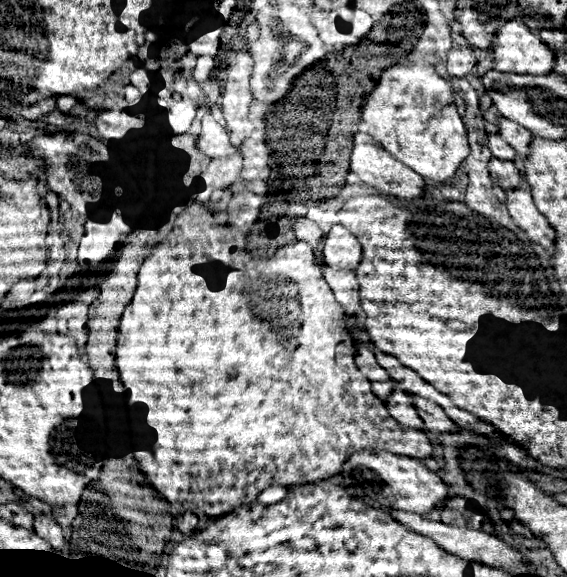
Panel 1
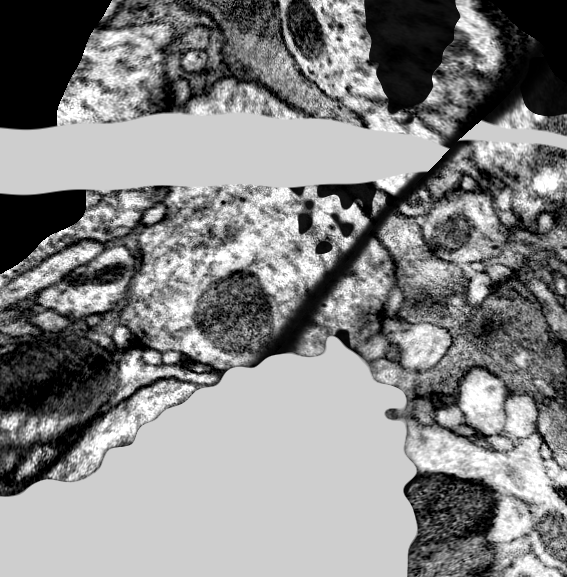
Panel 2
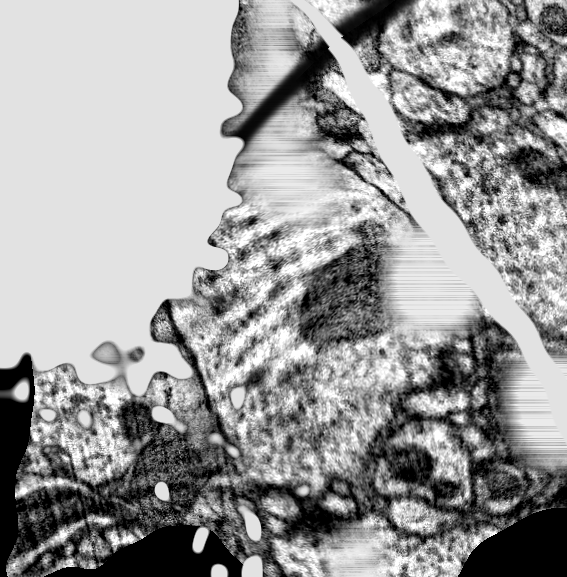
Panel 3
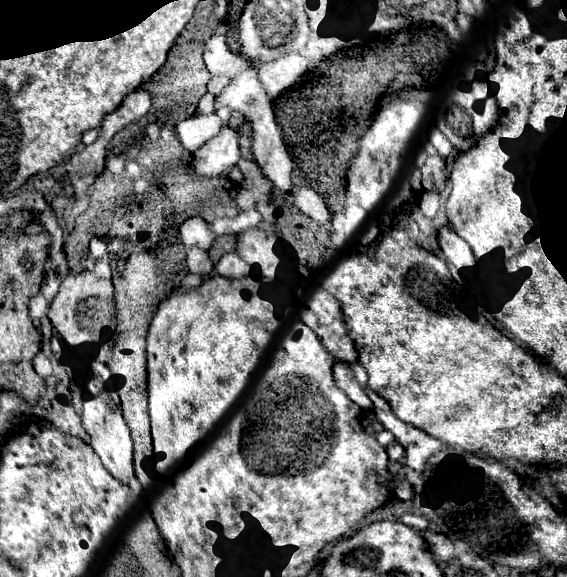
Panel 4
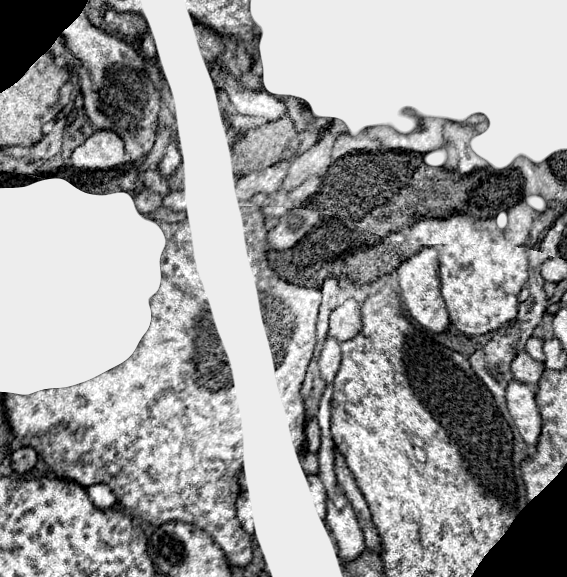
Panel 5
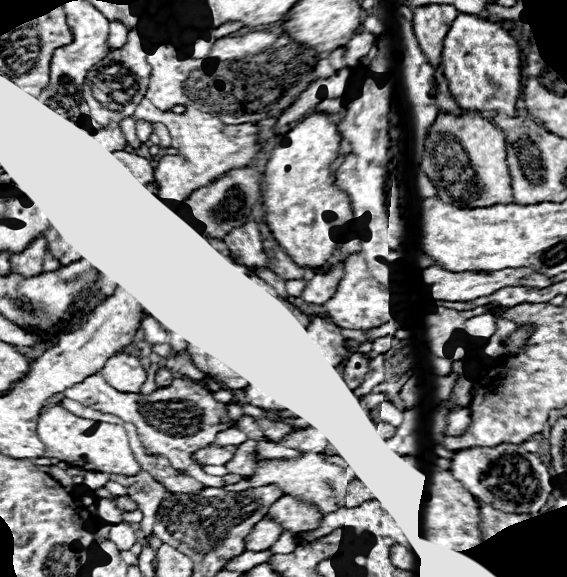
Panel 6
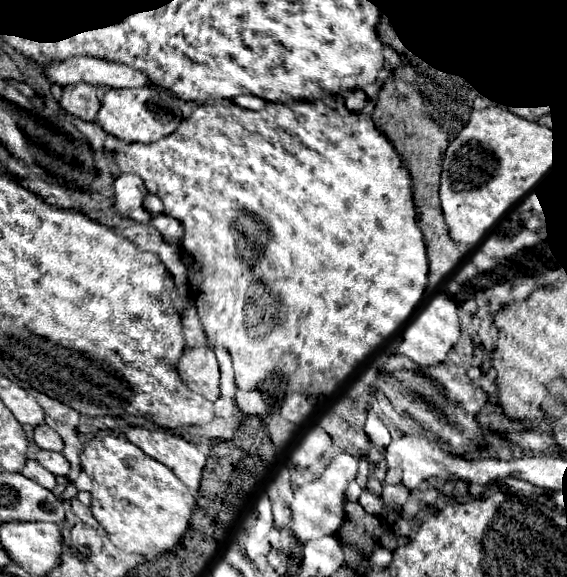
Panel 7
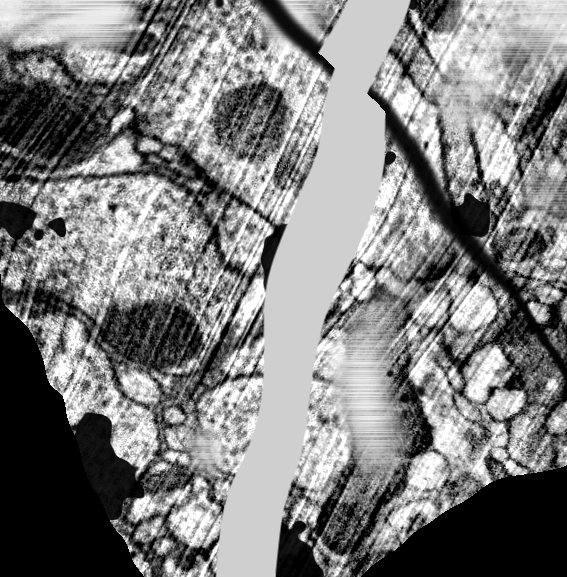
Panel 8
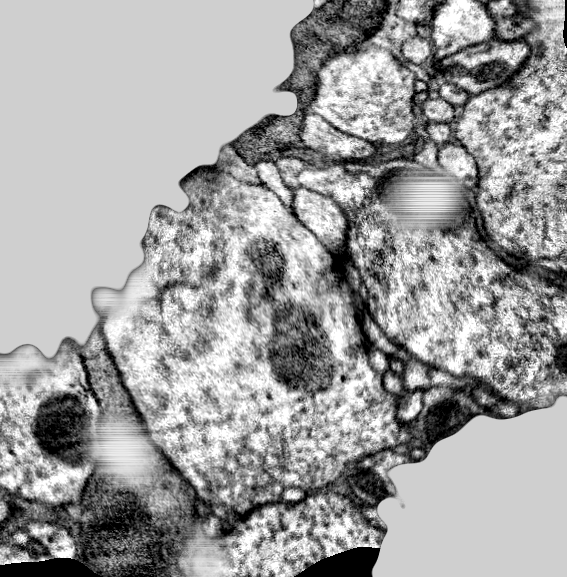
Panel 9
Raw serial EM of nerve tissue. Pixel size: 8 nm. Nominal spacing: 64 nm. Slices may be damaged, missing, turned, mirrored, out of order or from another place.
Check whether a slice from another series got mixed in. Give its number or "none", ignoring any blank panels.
6

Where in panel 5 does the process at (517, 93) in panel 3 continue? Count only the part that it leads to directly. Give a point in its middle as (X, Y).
(526, 369)

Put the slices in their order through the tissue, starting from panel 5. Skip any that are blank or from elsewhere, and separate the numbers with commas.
5, 1, 7, 9, 8, 2, 4, 3

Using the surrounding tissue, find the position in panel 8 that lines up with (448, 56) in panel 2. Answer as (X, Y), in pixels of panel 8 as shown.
(542, 69)

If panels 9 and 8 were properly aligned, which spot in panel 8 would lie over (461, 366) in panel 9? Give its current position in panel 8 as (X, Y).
(60, 184)

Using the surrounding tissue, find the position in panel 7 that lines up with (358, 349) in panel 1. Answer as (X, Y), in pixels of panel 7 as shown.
(179, 246)

